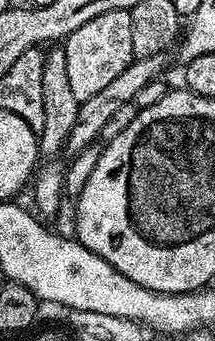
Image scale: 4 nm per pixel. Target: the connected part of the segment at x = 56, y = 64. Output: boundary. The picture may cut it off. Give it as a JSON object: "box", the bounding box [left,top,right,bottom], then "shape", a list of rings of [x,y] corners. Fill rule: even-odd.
{"box":[31,46,81,218],"shape":[[[53,46],[48,51],[50,52],[46,54],[45,61],[40,61],[39,64],[41,89],[43,90],[43,130],[39,134],[39,156],[44,163],[36,169],[31,180],[34,204],[32,207],[36,215],[41,218],[53,216],[61,208],[61,191],[65,188],[65,168],[59,161],[53,159],[65,152],[65,143],[71,130],[75,128],[75,118],[79,118],[81,109],[81,101],[75,98],[75,94],[71,94],[64,47]],[[45,160],[49,161],[45,164]]]}

